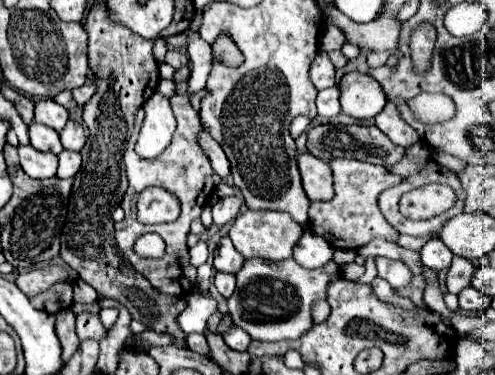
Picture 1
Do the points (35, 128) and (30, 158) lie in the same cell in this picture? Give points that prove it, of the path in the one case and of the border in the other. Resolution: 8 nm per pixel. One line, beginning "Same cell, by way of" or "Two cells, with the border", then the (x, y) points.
Two cells, with the border (30, 144), (32, 145), (32, 147), (34, 147), (34, 149), (37, 149), (38, 151), (50, 152), (58, 156)

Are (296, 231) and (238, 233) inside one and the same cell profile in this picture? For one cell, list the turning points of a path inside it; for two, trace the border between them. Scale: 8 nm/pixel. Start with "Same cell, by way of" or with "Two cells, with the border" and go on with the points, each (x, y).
Same cell, by way of (267, 243)

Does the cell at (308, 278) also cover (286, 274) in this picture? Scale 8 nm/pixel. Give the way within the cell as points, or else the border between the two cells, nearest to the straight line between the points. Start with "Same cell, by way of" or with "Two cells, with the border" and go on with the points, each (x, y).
Same cell, by way of (297, 276)

